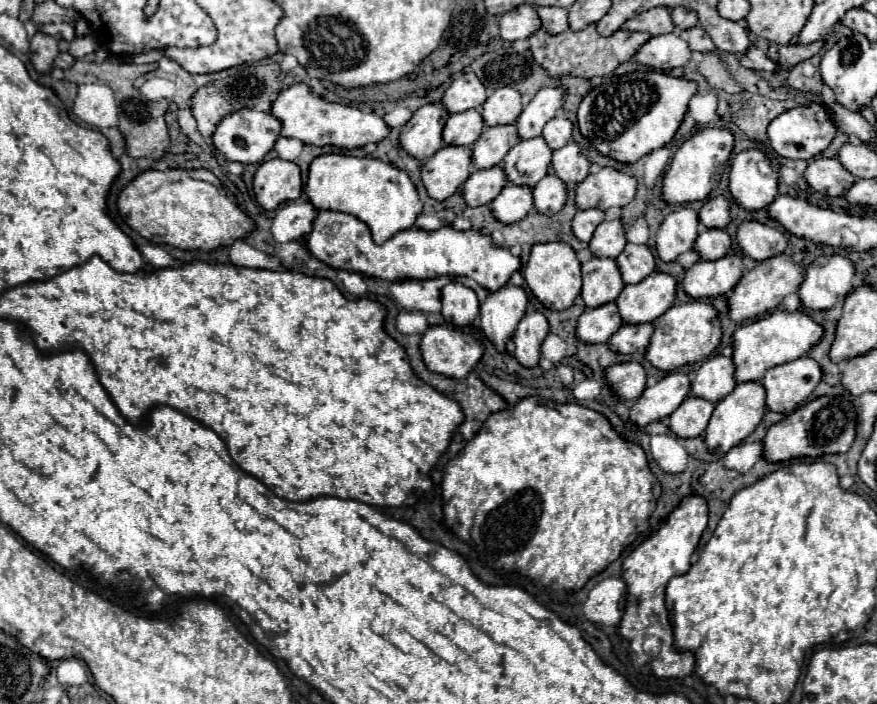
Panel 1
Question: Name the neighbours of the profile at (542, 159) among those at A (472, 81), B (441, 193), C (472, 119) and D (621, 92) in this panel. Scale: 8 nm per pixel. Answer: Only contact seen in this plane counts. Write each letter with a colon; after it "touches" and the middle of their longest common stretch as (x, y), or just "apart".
A: apart
B: apart
C: apart
D: apart

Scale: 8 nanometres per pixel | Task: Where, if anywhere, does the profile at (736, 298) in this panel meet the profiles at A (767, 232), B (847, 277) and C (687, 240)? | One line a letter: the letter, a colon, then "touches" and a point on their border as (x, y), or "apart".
A: touches (772, 256)
B: touches (802, 280)
C: apart

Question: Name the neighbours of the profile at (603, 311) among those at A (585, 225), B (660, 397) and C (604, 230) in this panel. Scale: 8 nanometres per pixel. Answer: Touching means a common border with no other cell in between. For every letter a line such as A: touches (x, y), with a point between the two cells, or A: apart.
A: apart
B: apart
C: apart

